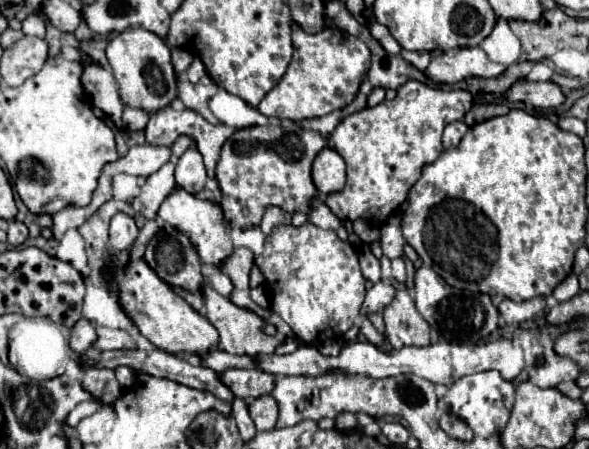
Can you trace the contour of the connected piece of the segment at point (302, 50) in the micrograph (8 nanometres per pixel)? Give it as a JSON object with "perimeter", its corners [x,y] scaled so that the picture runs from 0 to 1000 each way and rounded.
{"perimeter":[[[496,53],[496,94],[496,138],[475,183],[445,218],[438,245],[448,258],[462,263],[516,267],[553,258],[564,245],[577,245],[594,232],[628,151],[625,102],[604,80],[574,62],[553,62],[540,76],[520,76],[506,53]]]}

